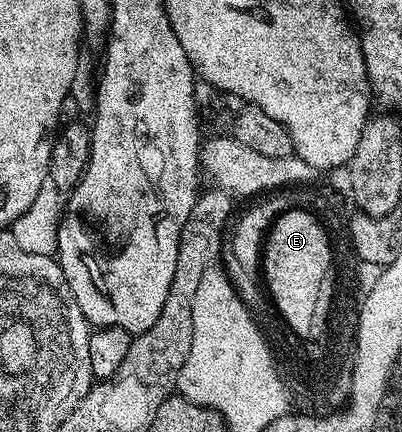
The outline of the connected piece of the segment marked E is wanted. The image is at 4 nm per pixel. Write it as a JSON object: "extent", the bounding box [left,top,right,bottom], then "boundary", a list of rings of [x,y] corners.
{"extent":[260,208,333,334],"boundary":[[[293,208],[278,216],[264,239],[260,265],[264,283],[269,283],[267,296],[272,307],[281,304],[276,315],[284,318],[291,327],[297,328],[297,332],[307,334],[311,334],[311,326],[317,324],[321,276],[330,275],[329,263],[333,260],[325,245],[325,228],[316,219],[318,217],[312,211],[303,208]]]}

